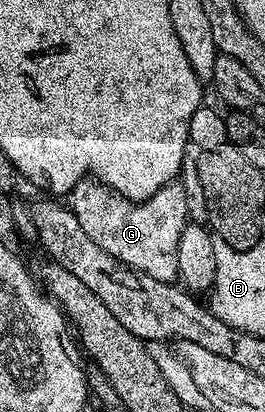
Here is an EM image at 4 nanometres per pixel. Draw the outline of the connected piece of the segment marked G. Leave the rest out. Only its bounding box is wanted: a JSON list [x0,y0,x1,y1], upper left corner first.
[67,177,188,283]

